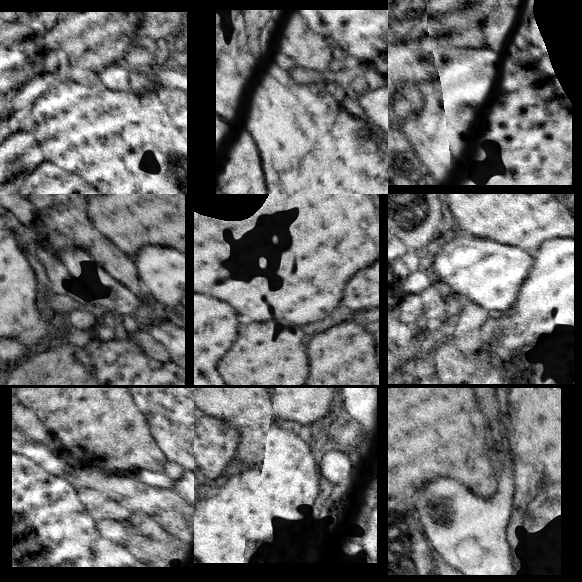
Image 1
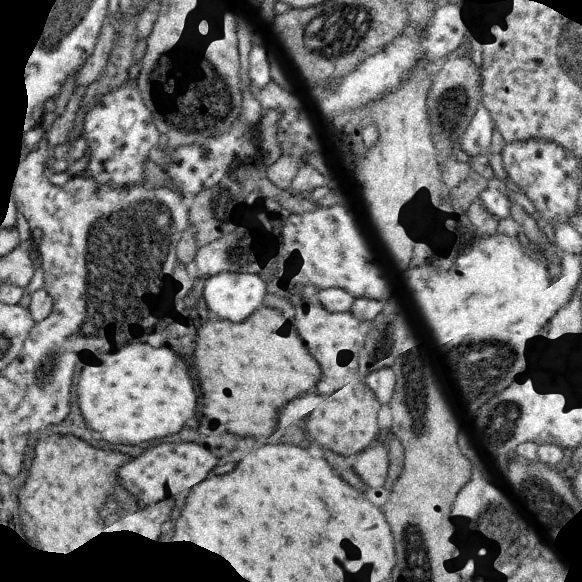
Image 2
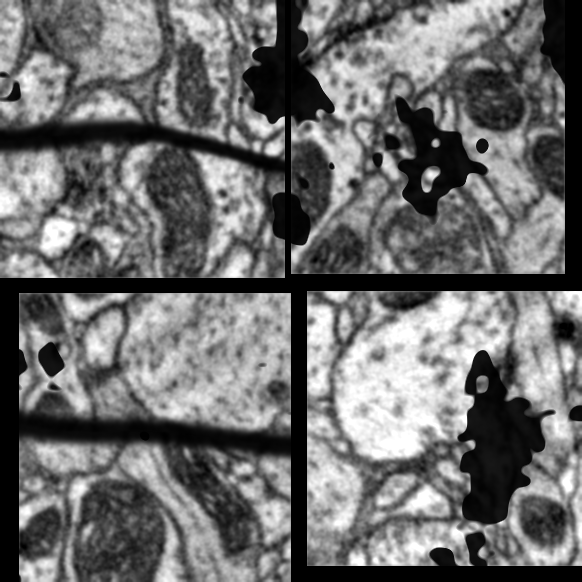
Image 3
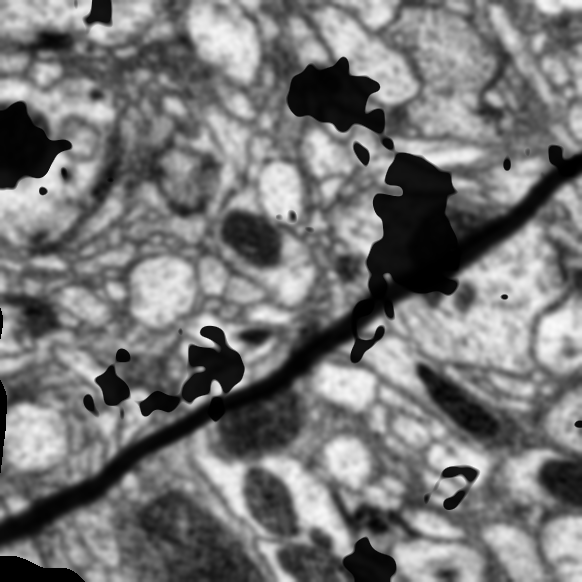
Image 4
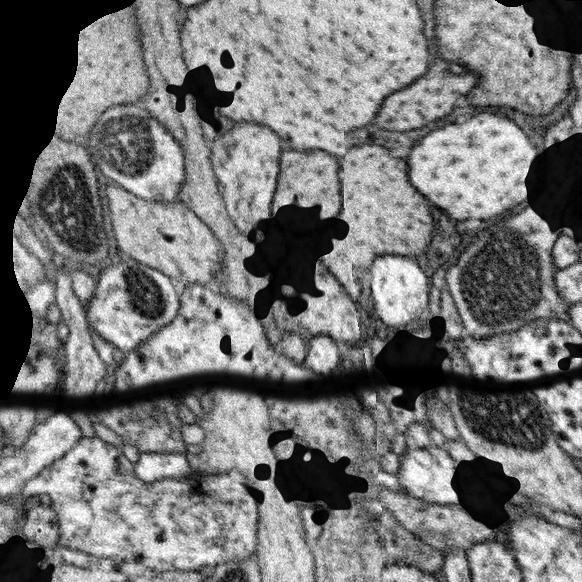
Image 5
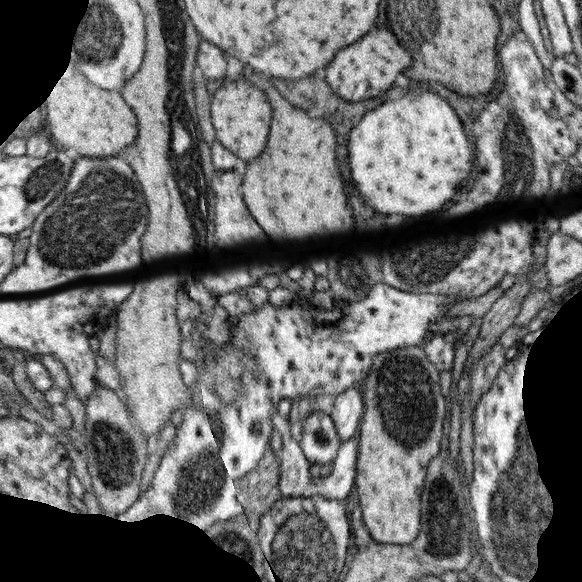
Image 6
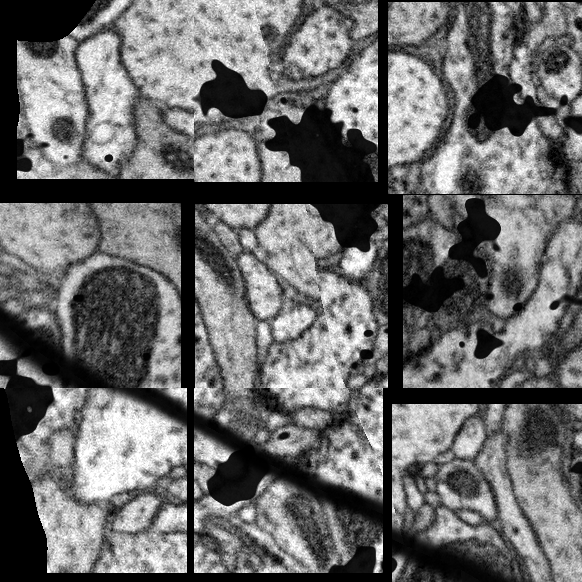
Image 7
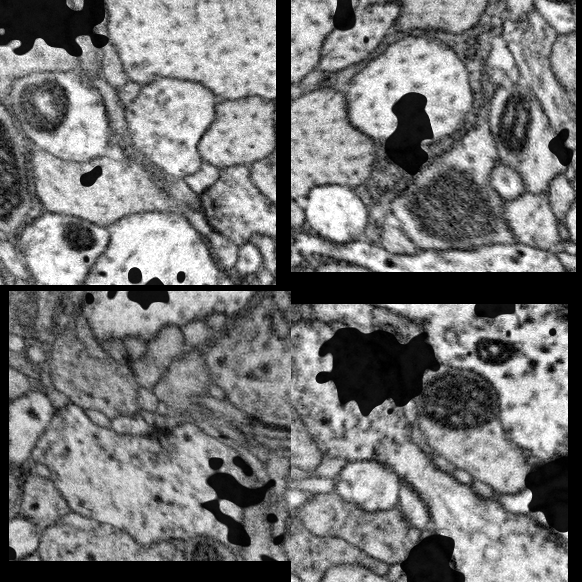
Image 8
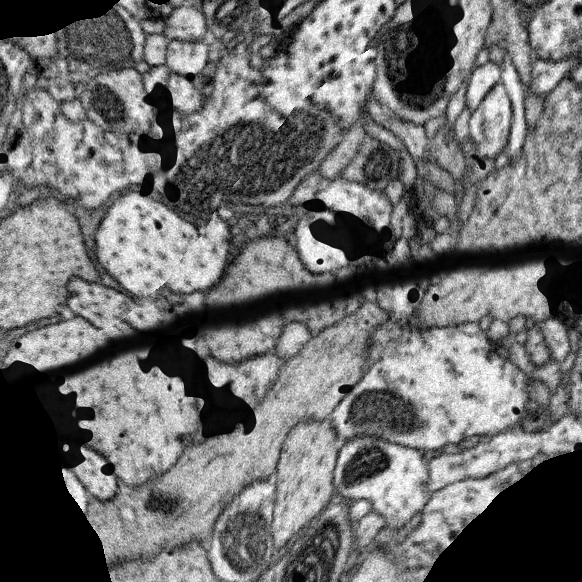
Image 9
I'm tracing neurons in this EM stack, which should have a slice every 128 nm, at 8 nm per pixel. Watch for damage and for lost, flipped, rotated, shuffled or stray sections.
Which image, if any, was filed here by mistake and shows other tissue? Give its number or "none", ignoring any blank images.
4

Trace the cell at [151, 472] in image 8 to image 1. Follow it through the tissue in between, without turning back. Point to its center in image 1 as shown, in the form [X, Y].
[174, 153]

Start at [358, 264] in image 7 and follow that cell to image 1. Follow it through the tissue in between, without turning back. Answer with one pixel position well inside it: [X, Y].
[167, 274]

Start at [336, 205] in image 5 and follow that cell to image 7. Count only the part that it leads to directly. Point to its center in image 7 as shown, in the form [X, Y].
[227, 165]

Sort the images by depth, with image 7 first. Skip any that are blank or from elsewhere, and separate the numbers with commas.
7, 3, 6, 2, 9, 5, 8, 1

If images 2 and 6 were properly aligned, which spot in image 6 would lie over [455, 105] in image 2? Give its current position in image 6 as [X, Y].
[106, 470]

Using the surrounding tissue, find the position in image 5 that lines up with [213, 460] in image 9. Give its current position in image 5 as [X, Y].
[191, 122]

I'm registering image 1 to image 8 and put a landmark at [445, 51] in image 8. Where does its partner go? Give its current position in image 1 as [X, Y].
[286, 441]

